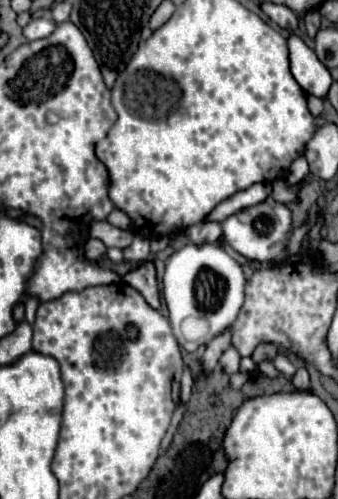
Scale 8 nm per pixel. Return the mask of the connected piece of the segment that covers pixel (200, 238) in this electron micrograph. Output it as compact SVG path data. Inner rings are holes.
M201 222L187 230L191 242L217 242L221 238L221 224L219 222Z

